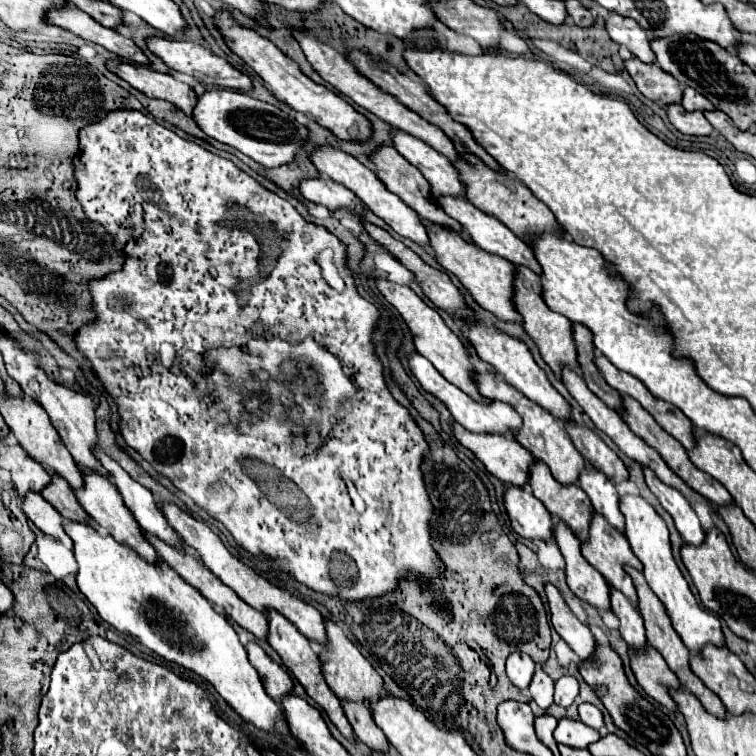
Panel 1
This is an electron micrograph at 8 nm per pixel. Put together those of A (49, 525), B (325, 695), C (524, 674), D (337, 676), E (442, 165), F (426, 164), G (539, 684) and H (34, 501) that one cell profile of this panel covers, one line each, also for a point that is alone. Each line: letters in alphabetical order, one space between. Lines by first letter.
A H
B
C
D
E F
G

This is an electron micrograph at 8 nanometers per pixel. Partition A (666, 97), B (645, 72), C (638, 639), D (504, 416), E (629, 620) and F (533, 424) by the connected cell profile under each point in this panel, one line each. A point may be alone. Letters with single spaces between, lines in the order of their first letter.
A B
C E
D
F

